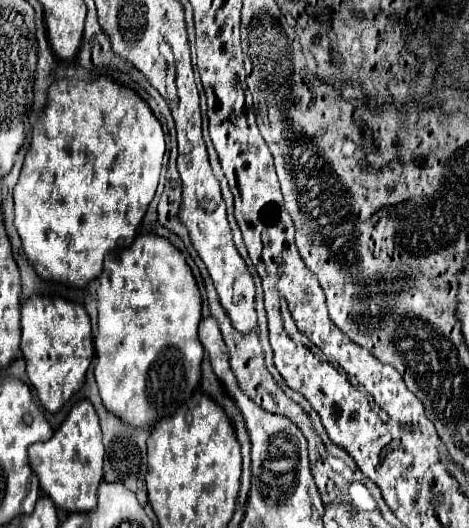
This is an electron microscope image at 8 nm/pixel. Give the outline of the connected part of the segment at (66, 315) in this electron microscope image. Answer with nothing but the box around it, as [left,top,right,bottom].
[21,295,95,413]

